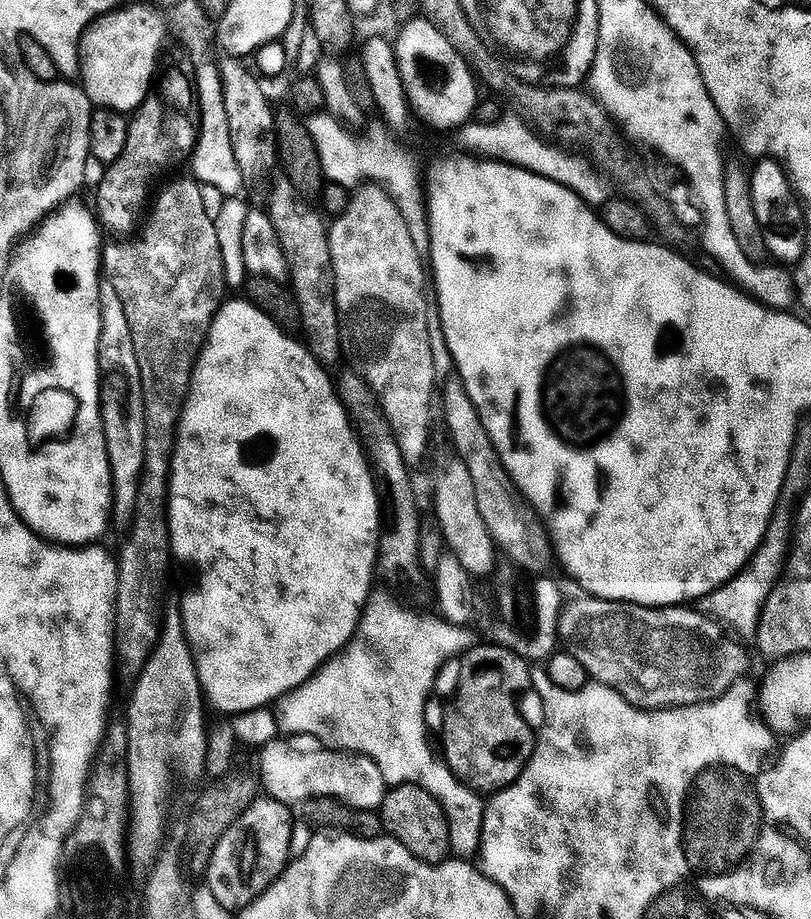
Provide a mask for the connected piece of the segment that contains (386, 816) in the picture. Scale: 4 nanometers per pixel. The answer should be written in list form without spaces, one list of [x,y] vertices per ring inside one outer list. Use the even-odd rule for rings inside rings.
[[[401,784],[383,793],[378,809],[382,829],[423,864],[443,864],[450,856],[448,820],[440,804],[413,784]]]

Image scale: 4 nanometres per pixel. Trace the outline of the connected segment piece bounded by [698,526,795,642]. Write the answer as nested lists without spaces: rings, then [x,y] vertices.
[[[770,526],[764,535],[763,542],[745,565],[744,570],[718,590],[704,596],[699,601],[699,611],[727,627],[734,627],[742,636],[740,638],[743,641],[755,641],[757,626],[760,624],[760,616],[764,611],[765,602],[783,577],[794,537],[795,529],[793,527],[776,528],[776,526]]]

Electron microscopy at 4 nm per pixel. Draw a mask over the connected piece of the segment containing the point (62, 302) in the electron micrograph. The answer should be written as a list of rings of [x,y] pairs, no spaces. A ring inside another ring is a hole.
[[[65,202],[56,208],[56,210],[35,229],[38,238],[33,238],[32,235],[29,235],[27,239],[23,241],[25,244],[22,245],[23,243],[21,243],[11,254],[11,260],[13,260],[14,266],[6,267],[14,274],[14,280],[20,282],[20,284],[36,298],[36,302],[40,304],[40,310],[42,310],[42,314],[46,316],[48,324],[102,324],[103,314],[100,310],[100,291],[102,289],[102,283],[100,283],[100,280],[102,282],[102,243],[100,244],[100,236],[102,237],[102,228],[98,223],[97,217],[94,215],[93,209],[89,207],[89,205],[87,208],[84,204],[74,203],[76,202]]]

